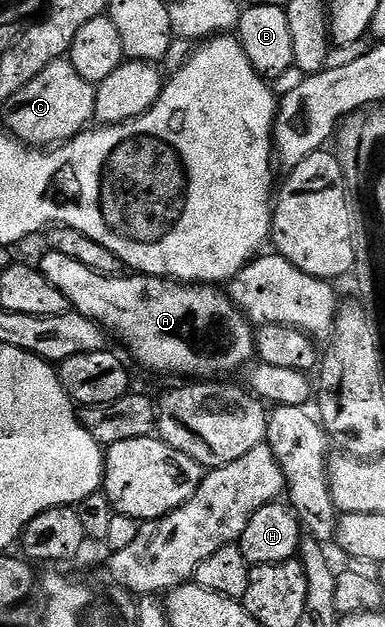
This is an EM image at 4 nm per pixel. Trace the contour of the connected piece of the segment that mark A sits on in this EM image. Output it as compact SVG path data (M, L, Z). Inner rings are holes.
M52 251L39 259L39 268L47 283L52 283L59 287L59 291L63 291L76 312L91 318L112 336L114 333L133 352L135 360L142 361L151 369L201 373L197 375L225 375L228 369L237 369L245 364L248 366L254 360L254 326L238 309L228 292L216 284L178 283L173 279L146 275L121 277L122 275L97 273L91 267L83 267L79 259L67 259L67 255Z

